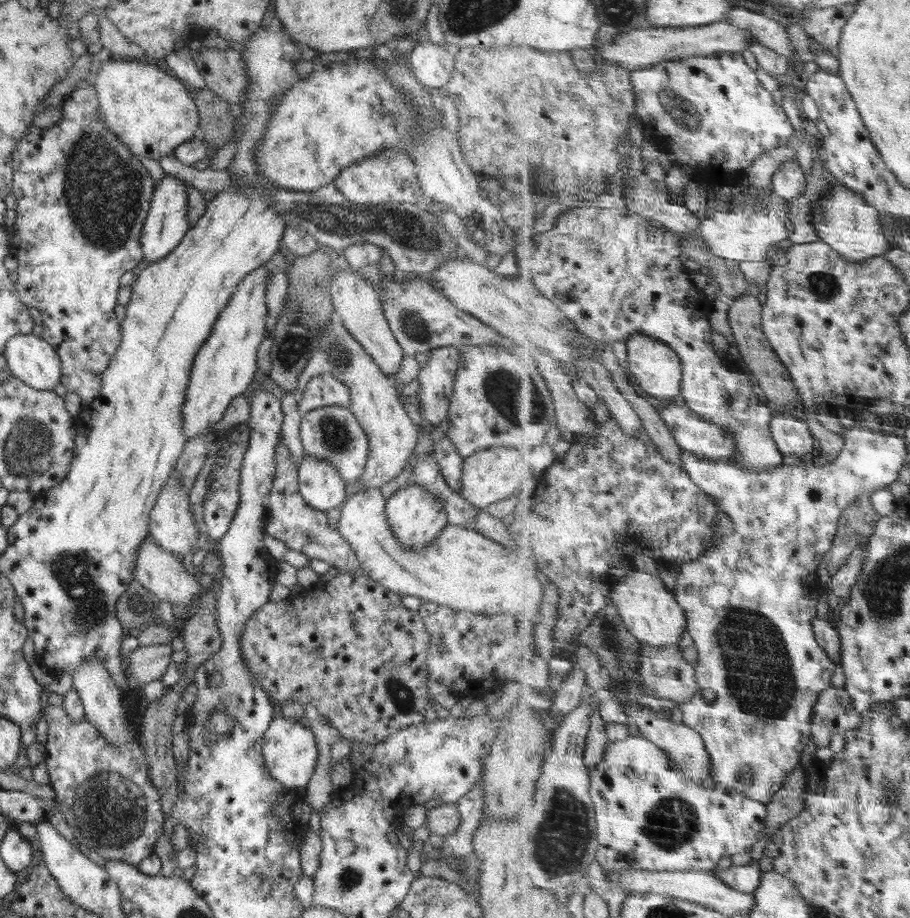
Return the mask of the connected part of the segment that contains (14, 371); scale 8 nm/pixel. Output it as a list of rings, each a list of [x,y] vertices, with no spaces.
[[[34,334],[8,340],[4,358],[13,377],[32,388],[53,391],[61,383],[61,363],[54,348]]]

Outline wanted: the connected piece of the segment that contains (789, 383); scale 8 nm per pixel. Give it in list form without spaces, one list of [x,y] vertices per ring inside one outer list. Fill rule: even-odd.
[[[744,294],[736,302],[730,303],[730,323],[733,329],[736,346],[740,349],[745,363],[757,378],[760,387],[769,399],[769,406],[774,412],[788,412],[807,420],[806,405],[800,395],[797,382],[790,373],[788,366],[782,361],[777,350],[766,335],[763,325],[764,299],[761,296]]]

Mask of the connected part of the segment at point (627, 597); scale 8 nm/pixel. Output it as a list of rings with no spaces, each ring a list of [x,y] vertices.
[[[635,568],[632,574],[618,580],[616,586],[612,599],[632,634],[656,648],[676,646],[682,642],[684,632],[688,631],[689,616],[676,594],[668,590],[661,576]]]

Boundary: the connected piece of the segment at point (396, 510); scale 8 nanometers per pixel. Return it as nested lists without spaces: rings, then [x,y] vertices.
[[[408,482],[408,485],[405,484],[398,488],[386,500],[385,511],[392,532],[406,549],[424,547],[432,542],[432,539],[437,537],[440,531],[449,524],[444,503],[418,483]]]

